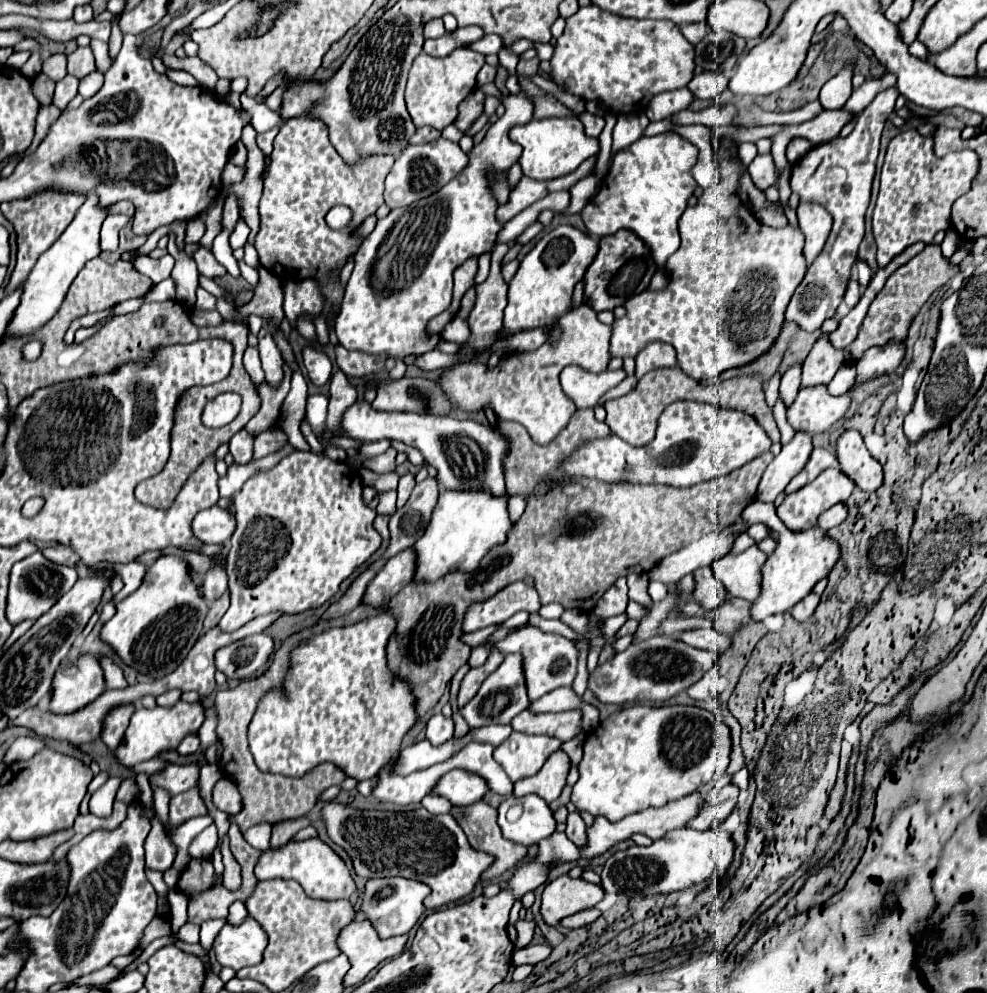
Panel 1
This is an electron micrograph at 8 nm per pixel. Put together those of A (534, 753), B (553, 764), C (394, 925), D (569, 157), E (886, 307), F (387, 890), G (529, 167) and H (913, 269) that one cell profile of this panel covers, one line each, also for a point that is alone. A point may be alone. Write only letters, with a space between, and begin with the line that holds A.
A
B
C F
D G
E H

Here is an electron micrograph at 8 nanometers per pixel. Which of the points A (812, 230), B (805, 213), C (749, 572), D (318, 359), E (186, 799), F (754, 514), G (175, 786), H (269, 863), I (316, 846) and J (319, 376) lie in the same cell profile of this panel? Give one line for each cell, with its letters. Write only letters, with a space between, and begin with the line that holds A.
A B
C
D J
E
F
G
H I

